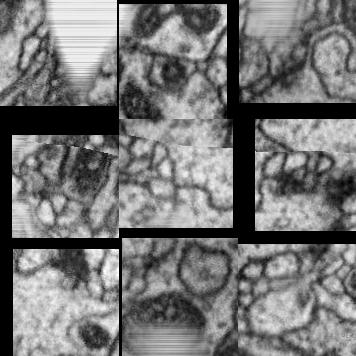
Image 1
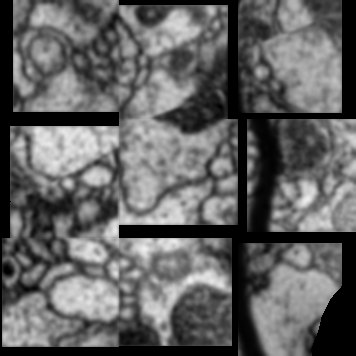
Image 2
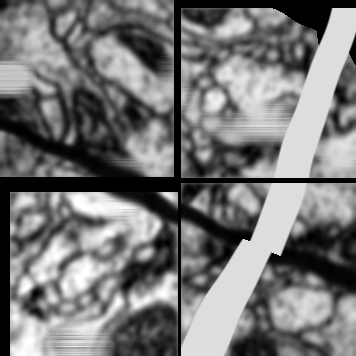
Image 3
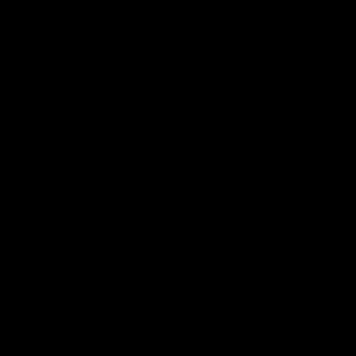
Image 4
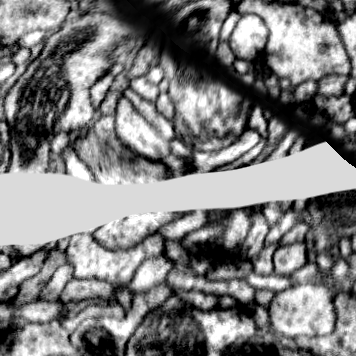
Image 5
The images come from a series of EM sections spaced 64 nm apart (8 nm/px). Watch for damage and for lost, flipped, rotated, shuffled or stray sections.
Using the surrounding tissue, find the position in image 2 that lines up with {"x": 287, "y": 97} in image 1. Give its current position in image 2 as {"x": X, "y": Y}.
{"x": 94, "y": 101}

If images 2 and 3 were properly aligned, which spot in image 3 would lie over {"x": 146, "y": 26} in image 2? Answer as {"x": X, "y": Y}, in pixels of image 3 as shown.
{"x": 162, "y": 74}

